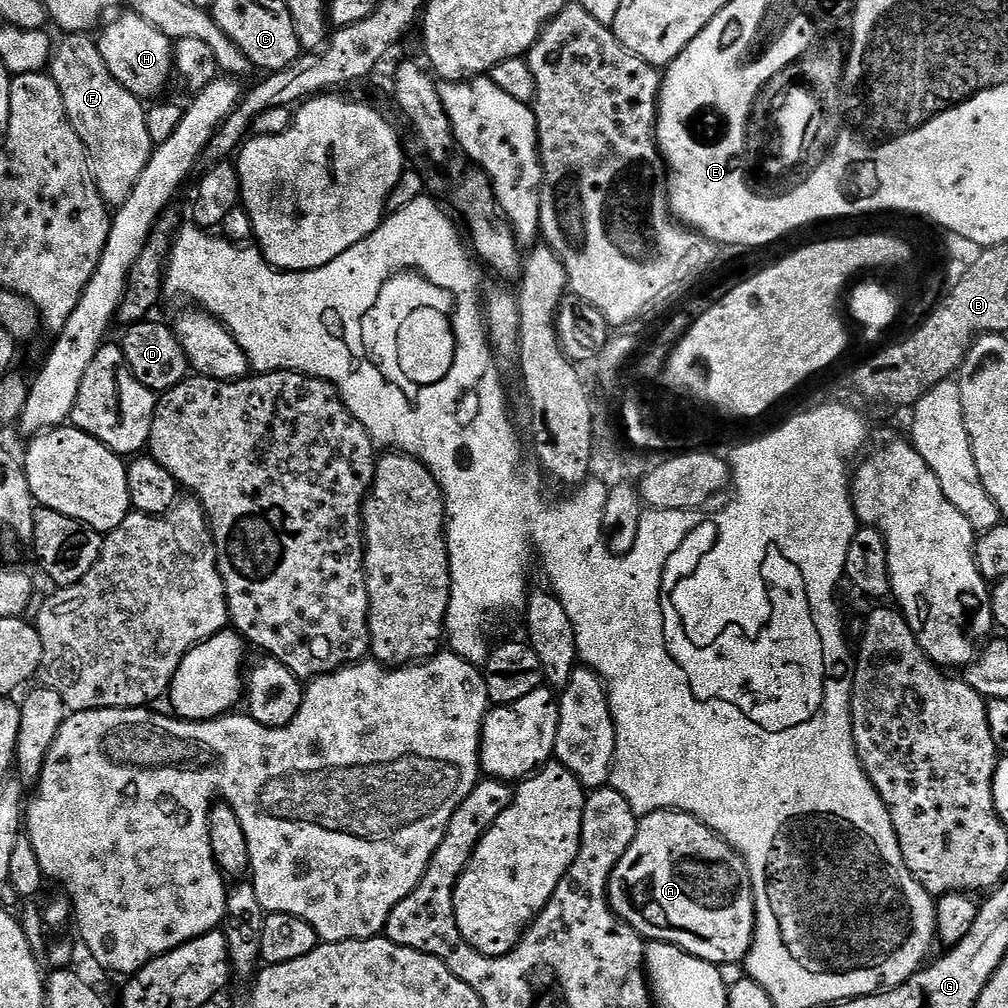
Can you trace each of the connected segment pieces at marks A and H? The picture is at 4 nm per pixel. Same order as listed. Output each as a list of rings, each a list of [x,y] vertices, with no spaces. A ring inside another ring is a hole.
[[[665,810],[662,812],[651,812],[649,816],[639,817],[636,833],[634,834],[634,842],[630,842],[630,850],[626,850],[626,854],[622,854],[618,866],[612,872],[612,877],[608,883],[608,902],[612,906],[612,911],[620,919],[625,920],[639,936],[644,937],[645,941],[657,940],[658,942],[673,944],[682,949],[686,954],[690,954],[694,958],[702,958],[706,962],[717,966],[736,964],[739,960],[741,963],[747,957],[752,945],[752,939],[756,933],[756,907],[752,897],[752,879],[748,873],[746,862],[741,858],[740,853],[733,850],[718,833],[707,828],[697,816],[693,816],[690,812]]]
[[[135,10],[115,16],[99,29],[95,37],[102,62],[106,62],[106,70],[110,70],[116,81],[140,100],[152,102],[163,97],[160,95],[163,94],[168,79],[173,79],[174,76],[173,40],[166,38],[166,34],[158,30],[158,26],[150,26],[150,22],[146,22],[146,18],[139,16]]]

